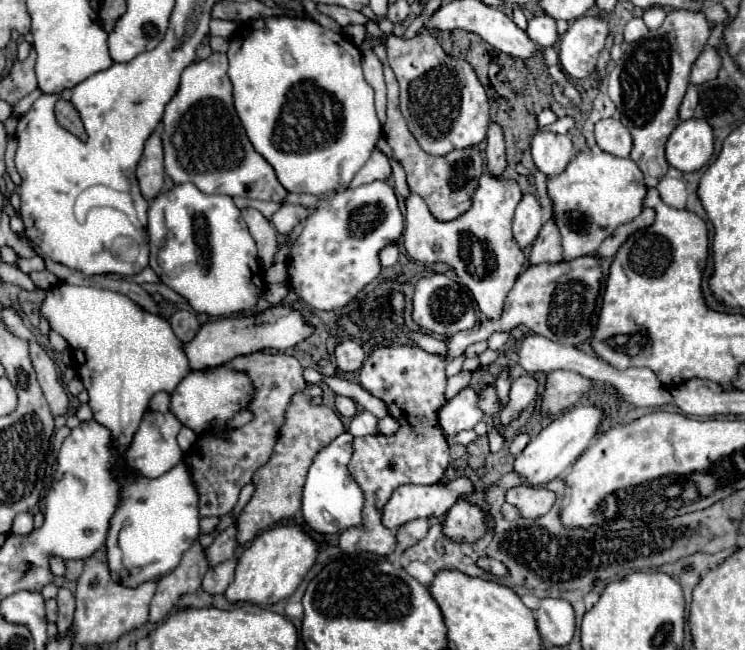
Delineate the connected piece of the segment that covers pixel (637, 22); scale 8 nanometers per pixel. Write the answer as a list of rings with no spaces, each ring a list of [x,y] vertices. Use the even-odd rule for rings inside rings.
[[[633,17],[627,25],[625,25],[625,31],[623,31],[623,37],[625,37],[625,41],[627,43],[631,43],[631,41],[637,41],[637,39],[641,39],[645,33],[647,33],[649,29],[641,23],[641,17]]]

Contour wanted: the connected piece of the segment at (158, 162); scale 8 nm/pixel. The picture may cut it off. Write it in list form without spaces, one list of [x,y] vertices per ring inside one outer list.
[[[153,131],[145,143],[145,153],[137,165],[137,181],[145,199],[153,199],[163,189],[163,143],[157,131]]]

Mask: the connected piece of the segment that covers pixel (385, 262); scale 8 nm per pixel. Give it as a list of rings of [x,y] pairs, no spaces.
[[[387,245],[383,251],[381,251],[381,265],[383,267],[391,267],[397,263],[397,257],[399,257],[399,249],[397,245]]]

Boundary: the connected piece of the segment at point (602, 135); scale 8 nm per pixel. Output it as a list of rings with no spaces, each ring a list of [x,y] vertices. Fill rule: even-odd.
[[[601,119],[595,125],[595,139],[603,151],[617,157],[629,157],[631,147],[633,147],[631,133],[617,119]]]

